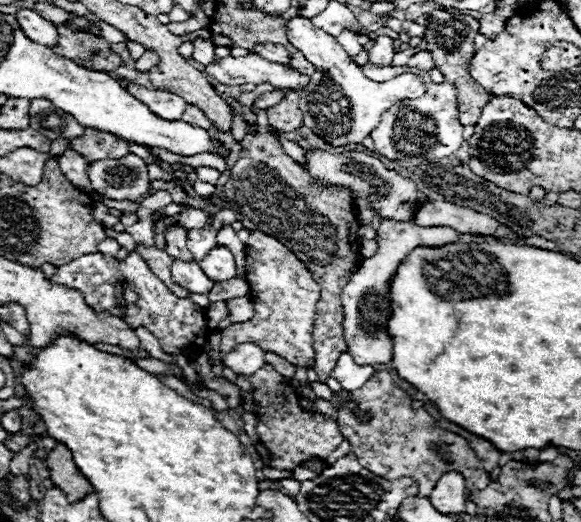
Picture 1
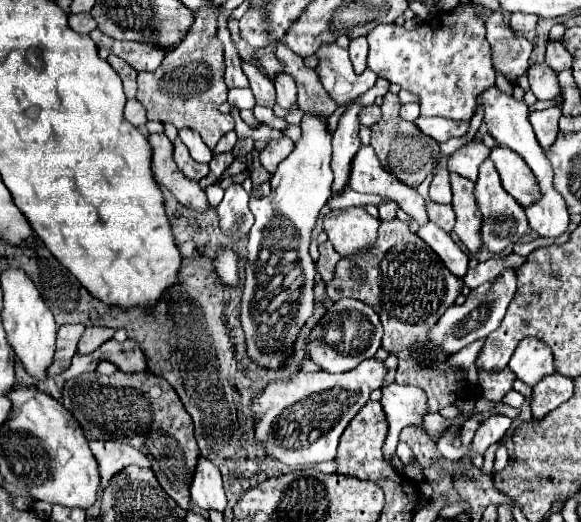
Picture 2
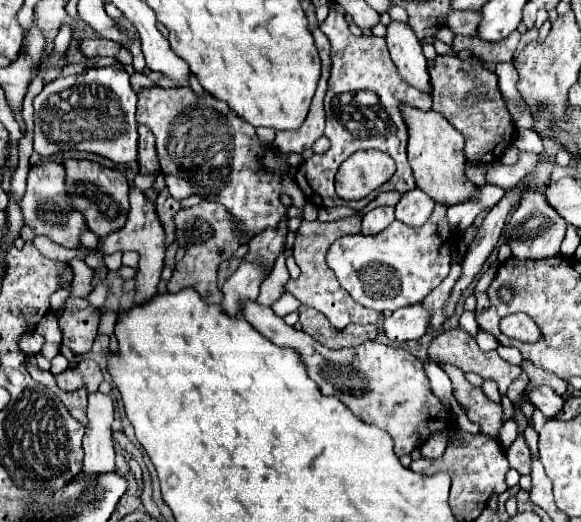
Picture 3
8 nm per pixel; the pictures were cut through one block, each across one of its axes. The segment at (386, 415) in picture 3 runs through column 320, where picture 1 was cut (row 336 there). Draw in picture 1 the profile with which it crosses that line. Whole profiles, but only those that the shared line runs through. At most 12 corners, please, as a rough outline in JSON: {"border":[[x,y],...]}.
{"border":[[382,220],[378,250],[342,292],[360,364],[392,362],[388,288],[418,246],[504,242],[448,226]]}

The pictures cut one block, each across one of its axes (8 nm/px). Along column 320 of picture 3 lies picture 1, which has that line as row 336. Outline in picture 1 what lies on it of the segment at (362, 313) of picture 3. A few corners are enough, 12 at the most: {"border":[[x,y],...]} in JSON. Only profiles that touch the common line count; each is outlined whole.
{"border":[[250,232],[254,318],[222,330],[220,358],[256,342],[314,366],[320,286],[276,238]]}

